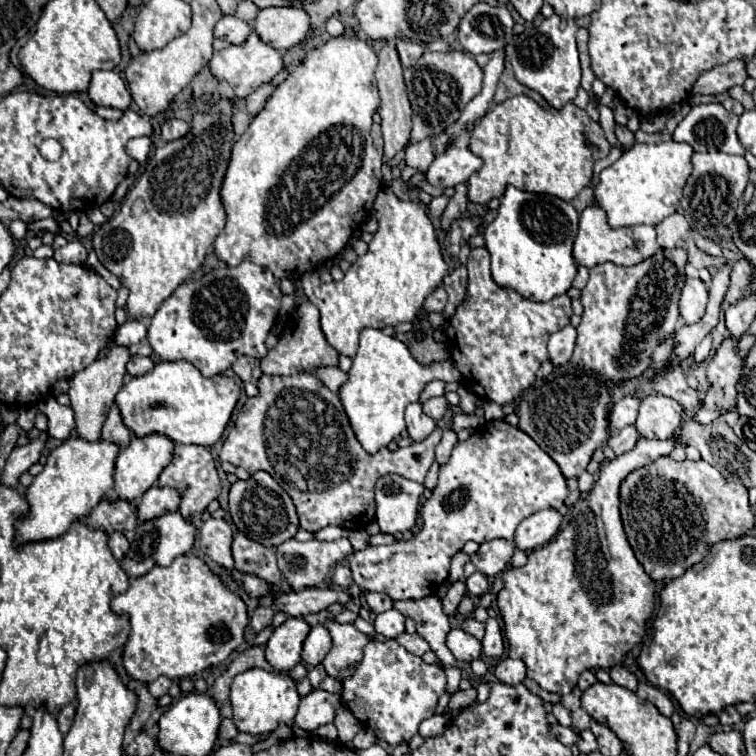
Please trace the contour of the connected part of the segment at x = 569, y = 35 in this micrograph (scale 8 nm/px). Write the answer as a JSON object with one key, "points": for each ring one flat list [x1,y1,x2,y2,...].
{"points":[[559,14,545,18,539,28,527,28,515,38,511,64,515,78,531,90,537,90,553,108,561,108,565,102,575,100,581,84,581,66,577,52,577,24,573,20,563,20]]}

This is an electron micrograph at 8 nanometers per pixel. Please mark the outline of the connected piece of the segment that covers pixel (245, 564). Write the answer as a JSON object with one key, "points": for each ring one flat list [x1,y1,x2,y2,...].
{"points":[[237,532,233,538,233,560,237,572,255,574,271,586,277,586,283,580,275,562,275,550,249,540,241,532]]}

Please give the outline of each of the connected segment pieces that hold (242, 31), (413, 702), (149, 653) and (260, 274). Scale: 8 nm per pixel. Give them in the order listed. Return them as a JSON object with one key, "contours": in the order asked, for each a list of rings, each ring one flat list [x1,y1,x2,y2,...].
{"contours":[[[223,16,215,26,215,38,223,38,229,44,243,44,249,32,251,32,249,24,235,16]],[[373,640,365,646,363,660,355,672,343,680,343,702,359,722,377,734,377,740,397,746,417,734,419,724,435,714,437,702,445,692,445,672,437,664,425,664,409,654,397,640]],[[193,554,177,556,167,568,155,566,147,574,133,578,129,582,129,590,111,600,111,610,115,614,129,614,131,618,131,632,123,652,123,666,129,676,143,684,149,684,159,676,179,680,193,676,209,666,217,666,237,646,243,644,245,626,249,622,247,606,241,596,227,588,227,584,201,558]],[[243,258,239,266,215,268,199,280,183,282,155,312,147,340,161,360,187,360,203,376,225,372,239,354,257,360,267,356,267,334,281,302,279,280,271,270]]]}

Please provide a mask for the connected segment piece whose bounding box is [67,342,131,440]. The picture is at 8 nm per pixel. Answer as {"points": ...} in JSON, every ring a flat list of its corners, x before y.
{"points":[[111,342,111,350,105,358,97,358,91,366,79,370,79,374,75,374,69,382,69,398,71,398,71,408,75,412,75,434,85,438,85,440,99,440,101,436,101,426,107,418,109,406,115,400,115,394,123,388,123,376,125,376,125,364,129,362,131,352,127,346,119,346,115,342]]}

